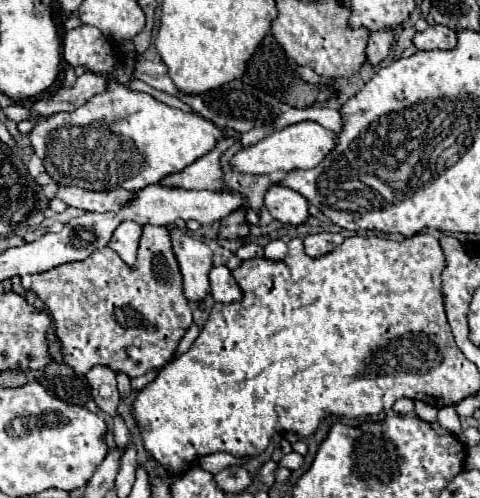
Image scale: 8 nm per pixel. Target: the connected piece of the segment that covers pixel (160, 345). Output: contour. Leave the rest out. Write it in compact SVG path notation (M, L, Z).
M142 227L142 241L134 267L128 267L116 255L116 251L106 246L94 251L84 261L64 263L52 271L36 275L24 275L22 285L24 289L32 289L48 305L50 315L54 315L56 335L62 343L64 363L70 365L78 375L86 375L94 365L106 365L116 373L122 371L134 379L148 373L150 369L164 367L172 359L178 341L192 325L192 311L188 299L182 293L182 275L172 251L168 227Z

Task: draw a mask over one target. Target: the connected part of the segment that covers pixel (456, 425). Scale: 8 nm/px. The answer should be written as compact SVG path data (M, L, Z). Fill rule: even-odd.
M440 407L438 409L438 417L436 417L438 425L452 433L452 435L460 435L462 433L462 427L460 427L460 419L458 419L458 413L454 411L454 407Z

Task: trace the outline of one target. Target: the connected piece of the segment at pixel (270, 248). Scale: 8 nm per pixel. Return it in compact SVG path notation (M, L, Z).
M282 239L270 241L264 249L266 249L266 257L272 261L280 261L282 257L286 257L286 243Z

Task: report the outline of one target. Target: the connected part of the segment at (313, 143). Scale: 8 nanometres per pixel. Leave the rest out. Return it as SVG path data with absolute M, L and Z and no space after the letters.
M302 121L294 123L290 127L284 127L280 131L270 133L268 137L260 139L258 143L240 149L232 159L230 165L238 173L274 173L274 171L292 171L292 169L314 169L336 145L336 133L324 129L322 125L314 121Z

